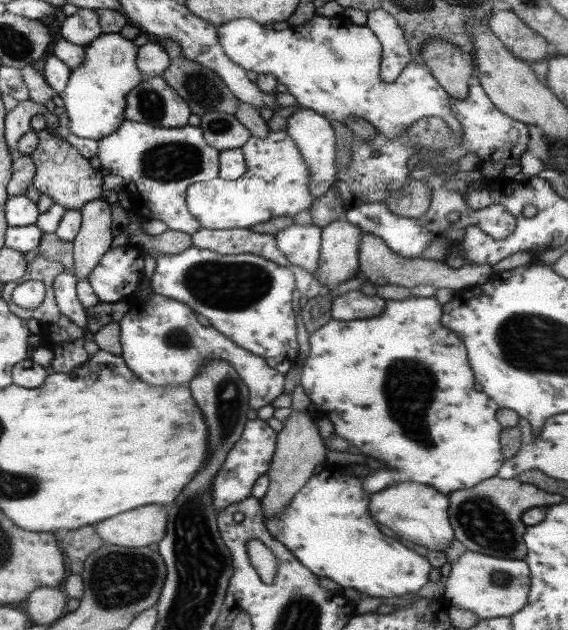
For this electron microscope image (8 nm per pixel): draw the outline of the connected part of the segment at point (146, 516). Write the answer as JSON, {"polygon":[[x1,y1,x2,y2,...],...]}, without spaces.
{"polygon":[[152,504,104,519,92,527,96,535,108,544,126,548,147,547,149,544,158,543,164,537,166,516,164,506]]}

